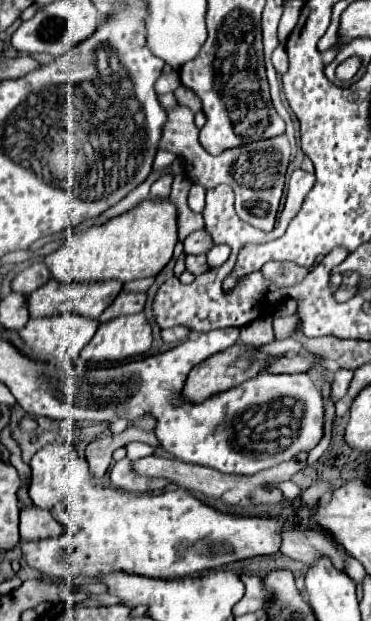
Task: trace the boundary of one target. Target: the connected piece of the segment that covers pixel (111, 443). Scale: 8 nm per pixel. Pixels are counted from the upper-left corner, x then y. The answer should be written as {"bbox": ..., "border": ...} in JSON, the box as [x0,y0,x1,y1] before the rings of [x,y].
{"bbox":[86,426,160,478],"border":[[[128,426],[122,434],[110,434],[110,436],[102,436],[102,438],[96,438],[88,444],[86,448],[86,460],[90,464],[90,472],[92,476],[96,478],[102,478],[112,462],[112,452],[120,446],[126,446],[130,442],[146,442],[154,448],[160,446],[158,438],[152,434],[152,432],[146,432],[142,428],[136,428],[136,426]]]}

